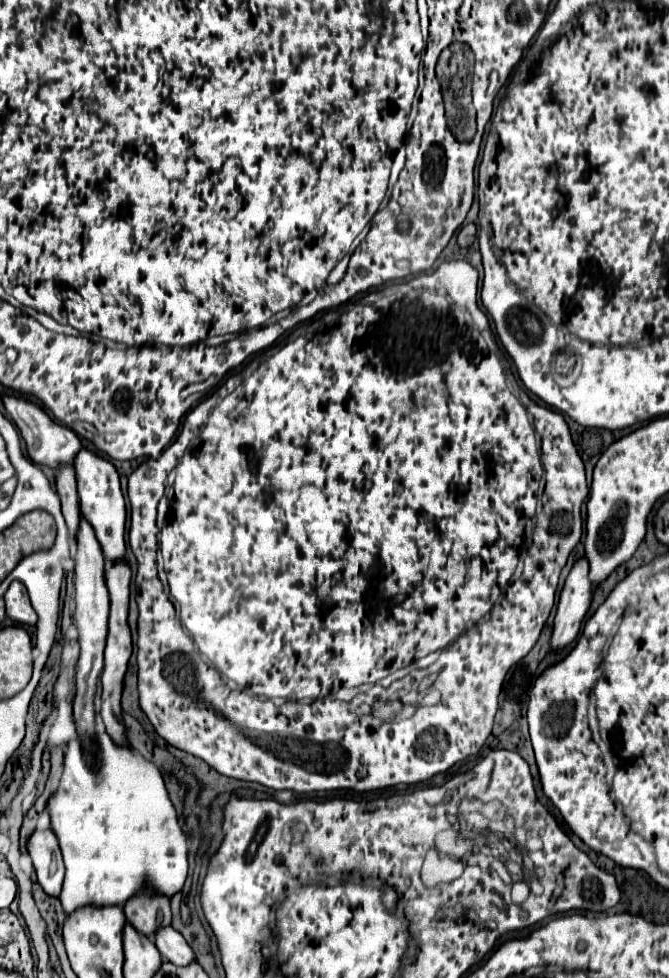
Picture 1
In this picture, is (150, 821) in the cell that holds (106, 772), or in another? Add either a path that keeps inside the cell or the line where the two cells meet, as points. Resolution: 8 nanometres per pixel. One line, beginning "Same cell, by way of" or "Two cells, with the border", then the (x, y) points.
Same cell, by way of (140, 798)

